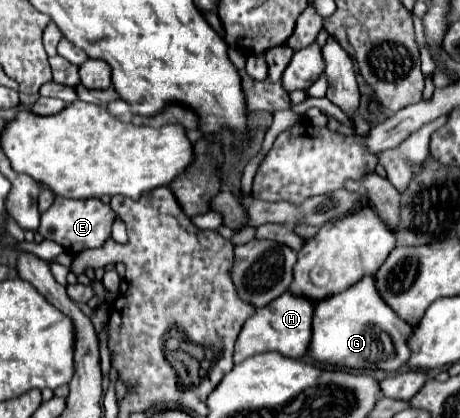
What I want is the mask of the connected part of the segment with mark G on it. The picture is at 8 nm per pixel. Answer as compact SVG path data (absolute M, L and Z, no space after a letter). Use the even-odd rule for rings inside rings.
M368 274L348 290L318 302L310 356L320 364L394 372L410 358L410 336L412 326L398 318L398 314L382 300L376 288L376 278Z

